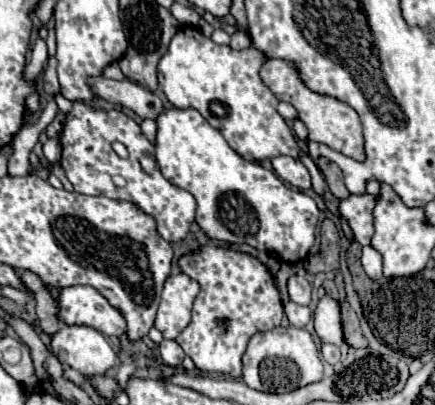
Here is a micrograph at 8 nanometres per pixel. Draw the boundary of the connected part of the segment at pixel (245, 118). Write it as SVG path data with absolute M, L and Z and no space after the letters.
M184 25L158 63L158 81L174 107L198 109L244 159L264 161L276 155L298 157L296 137L276 111L278 99L258 75L264 63L266 55L254 45L244 51L234 51L228 45L216 45L204 37L198 27Z

